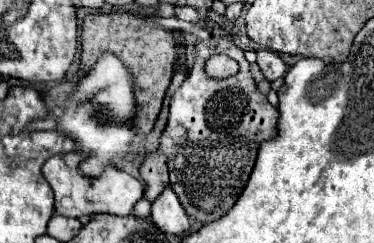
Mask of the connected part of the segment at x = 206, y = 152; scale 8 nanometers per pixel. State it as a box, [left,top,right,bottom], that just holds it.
[160,36,278,224]

